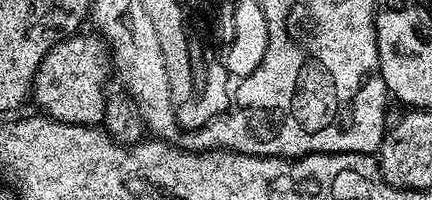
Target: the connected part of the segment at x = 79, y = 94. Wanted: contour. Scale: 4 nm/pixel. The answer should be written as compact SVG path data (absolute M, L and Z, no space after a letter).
M77 32L71 38L64 38L42 60L42 64L36 70L36 77L32 79L31 101L36 101L37 111L43 112L47 117L56 122L65 122L75 126L95 126L99 127L104 121L104 108L106 105L106 93L104 85L110 78L110 54L106 49L103 38L95 33Z

